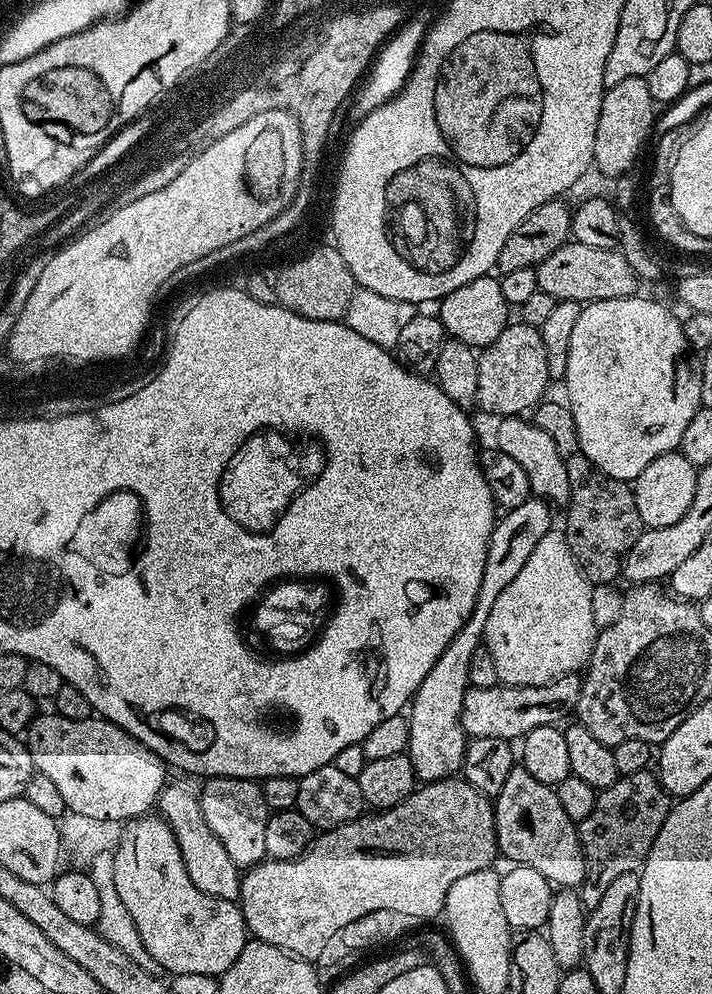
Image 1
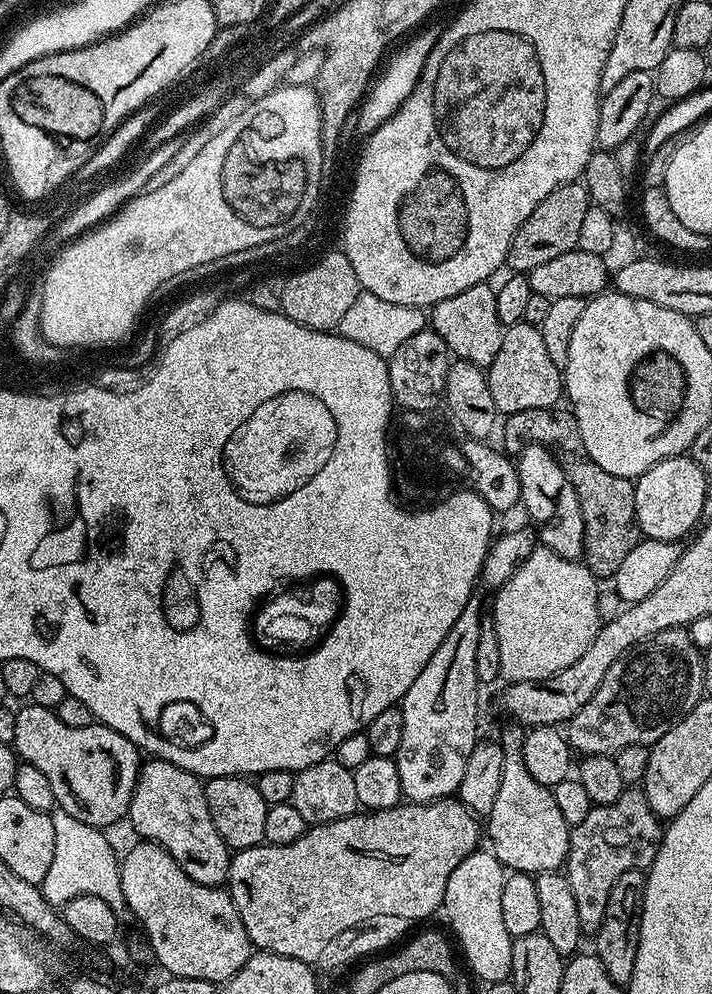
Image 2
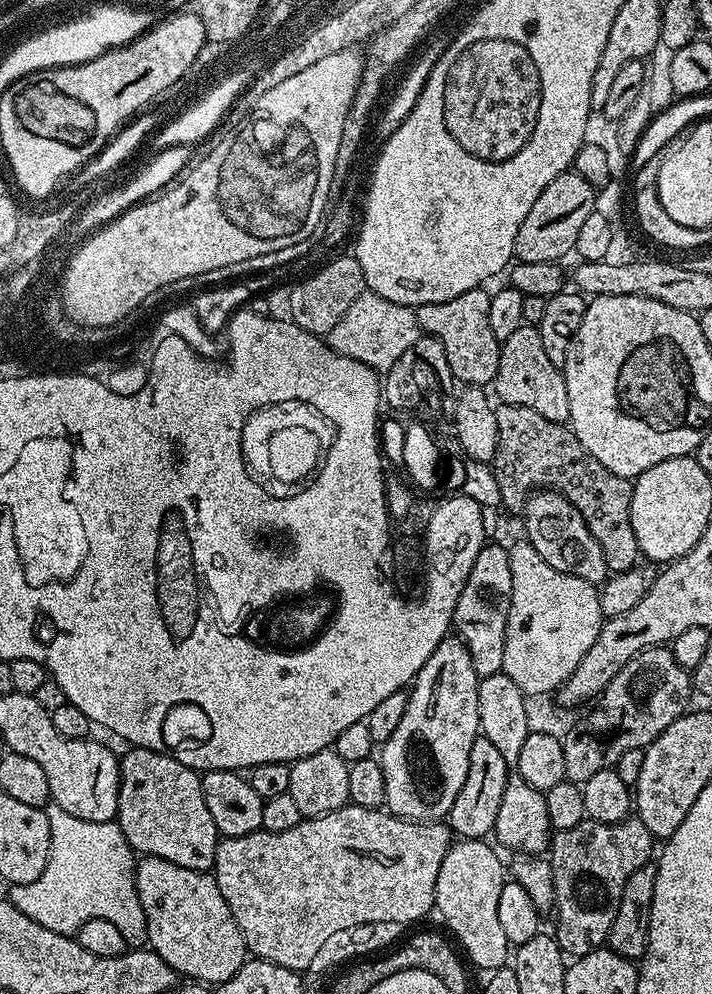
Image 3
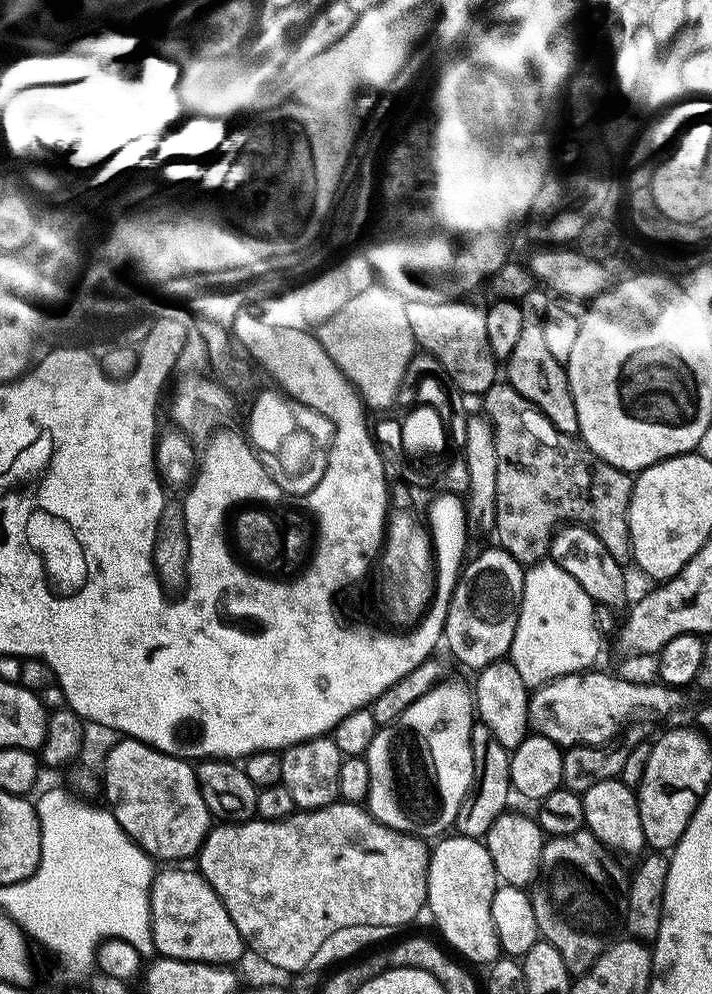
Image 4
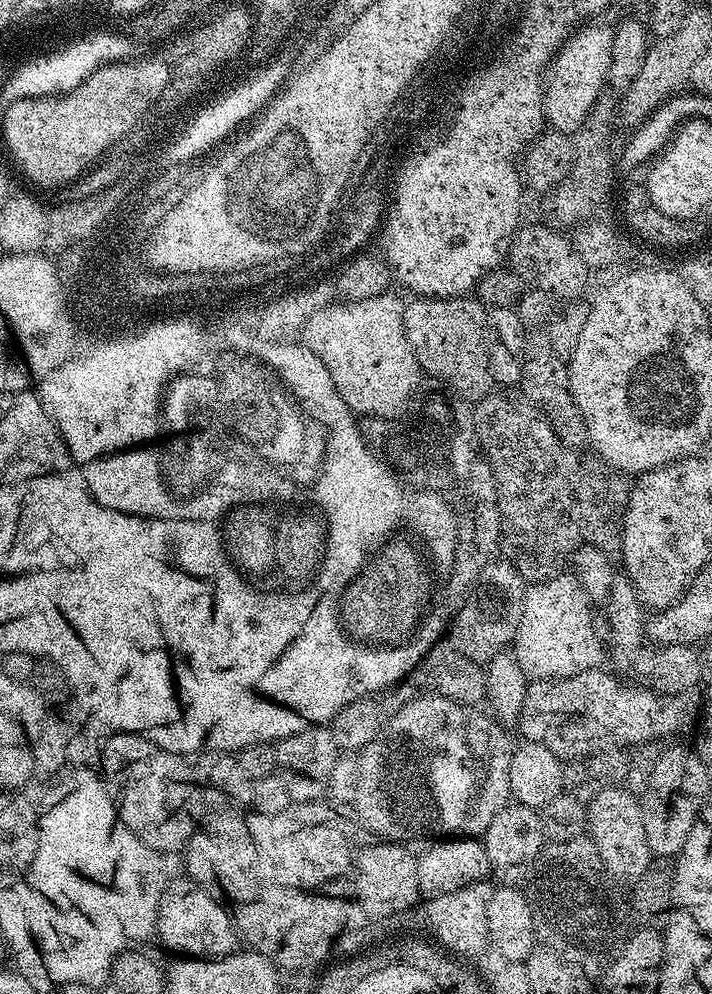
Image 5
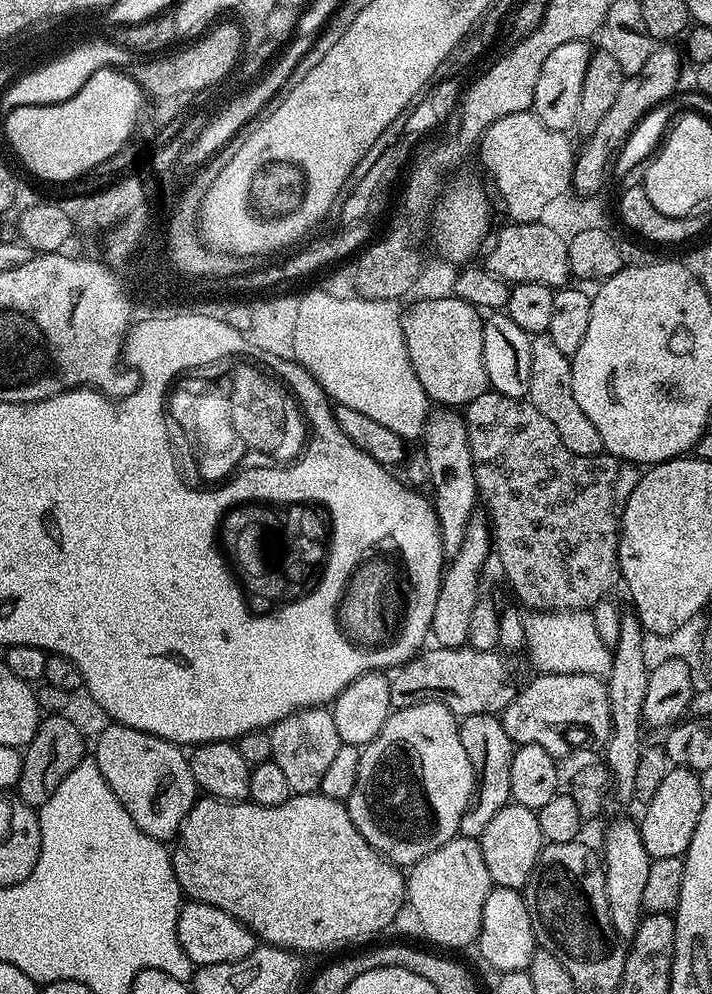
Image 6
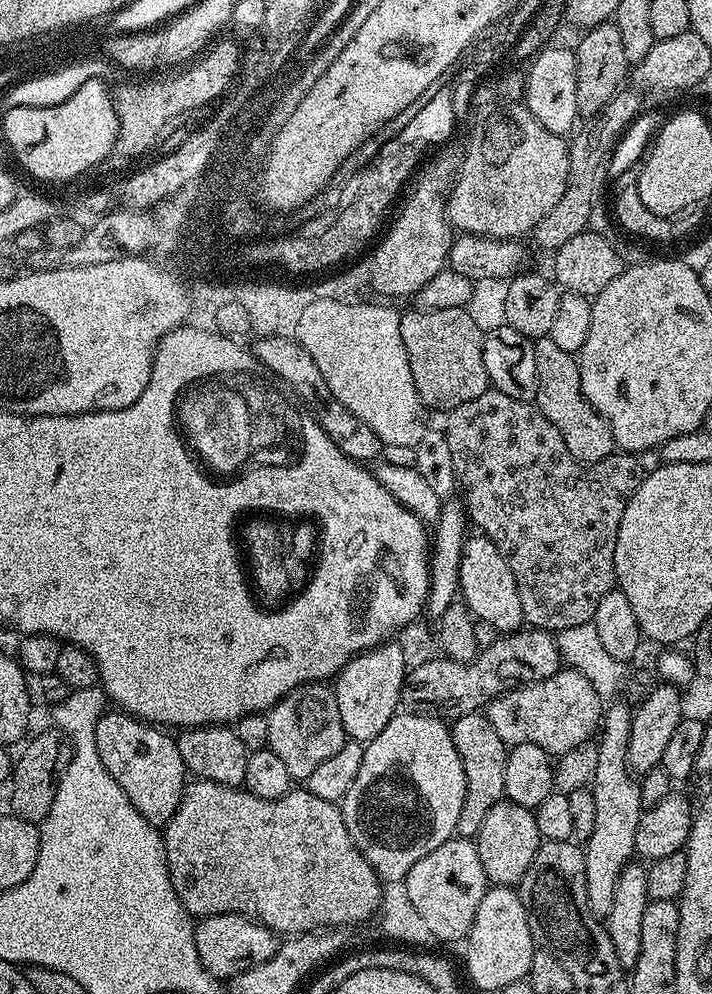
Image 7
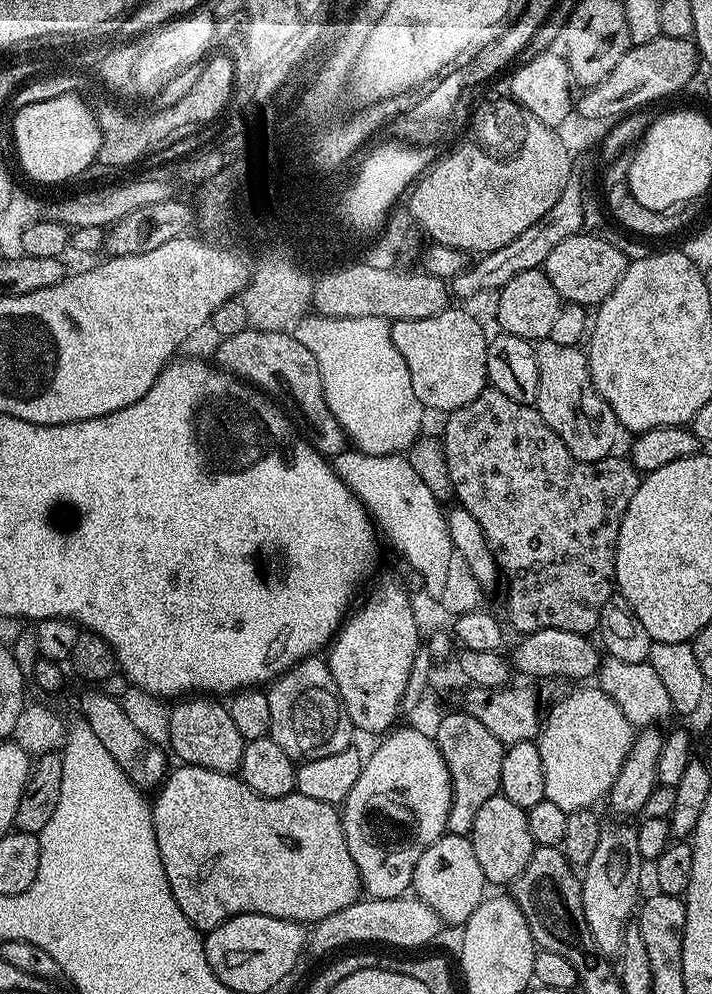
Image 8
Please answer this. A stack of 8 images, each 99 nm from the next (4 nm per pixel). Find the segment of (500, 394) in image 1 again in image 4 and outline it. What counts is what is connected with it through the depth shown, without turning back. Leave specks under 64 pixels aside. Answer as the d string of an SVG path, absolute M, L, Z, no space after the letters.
M524 323L514 350L510 350L506 367L508 367L506 383L514 390L518 390L518 394L522 394L522 398L532 403L559 432L564 432L567 436L576 436L579 433L578 410L574 410L574 398L570 394L570 382L565 365L550 355L540 323Z

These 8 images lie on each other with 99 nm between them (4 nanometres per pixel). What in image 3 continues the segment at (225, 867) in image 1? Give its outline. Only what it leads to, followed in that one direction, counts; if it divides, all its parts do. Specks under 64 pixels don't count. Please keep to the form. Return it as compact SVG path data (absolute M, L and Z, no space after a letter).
M135 746L127 750L128 753L120 756L120 793L116 820L133 853L141 857L157 856L166 862L174 862L174 866L195 872L215 869L218 833L214 818L210 818L210 810L206 810L206 798L202 794L200 776L196 769L186 767L167 752Z

